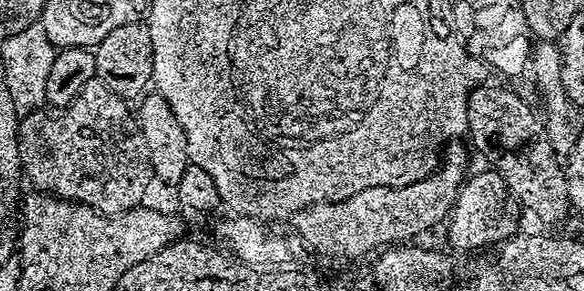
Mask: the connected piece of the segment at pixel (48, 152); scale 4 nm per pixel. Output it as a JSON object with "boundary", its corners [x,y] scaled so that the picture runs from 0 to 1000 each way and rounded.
{"boundary":[[[158,271],[137,309],[137,323],[130,323],[130,337],[122,357],[115,357],[110,371],[98,378],[67,378],[50,385],[45,399],[36,402],[31,416],[31,512],[34,515],[34,557],[38,560],[38,588],[43,615],[58,629],[57,643],[65,653],[77,653],[80,663],[103,674],[110,687],[123,687],[130,701],[147,701],[152,715],[161,715],[178,742],[197,742],[207,729],[217,729],[228,715],[238,711],[245,698],[243,687],[255,653],[257,632],[264,619],[264,588],[260,584],[260,557],[257,553],[257,519],[253,502],[247,502],[247,474],[243,454],[236,443],[236,419],[226,371],[221,371],[217,347],[211,333],[202,330],[192,309],[185,309],[185,296],[178,296],[168,271]]]}

